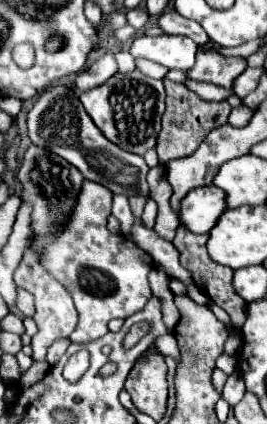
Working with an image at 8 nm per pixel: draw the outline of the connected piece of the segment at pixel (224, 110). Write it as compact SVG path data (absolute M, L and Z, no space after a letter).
M165 80L165 90L167 90L167 110L163 114L163 130L157 138L157 154L159 154L159 164L165 164L173 158L183 158L189 156L199 148L199 144L205 140L205 136L227 122L231 106L223 102L207 102L201 100L195 92L187 90L183 84Z

